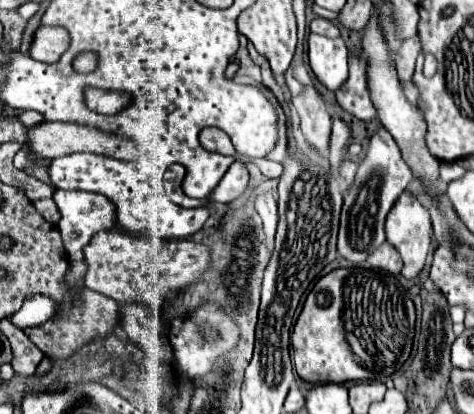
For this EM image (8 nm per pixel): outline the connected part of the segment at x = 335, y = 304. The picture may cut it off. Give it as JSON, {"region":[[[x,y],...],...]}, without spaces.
{"region":[[[335,269],[329,275],[321,277],[315,287],[309,291],[303,311],[293,327],[291,345],[293,345],[293,363],[295,371],[303,381],[309,383],[345,383],[371,379],[373,373],[361,367],[345,341],[345,327],[341,325],[343,309],[343,285],[351,275],[351,269]]]}

